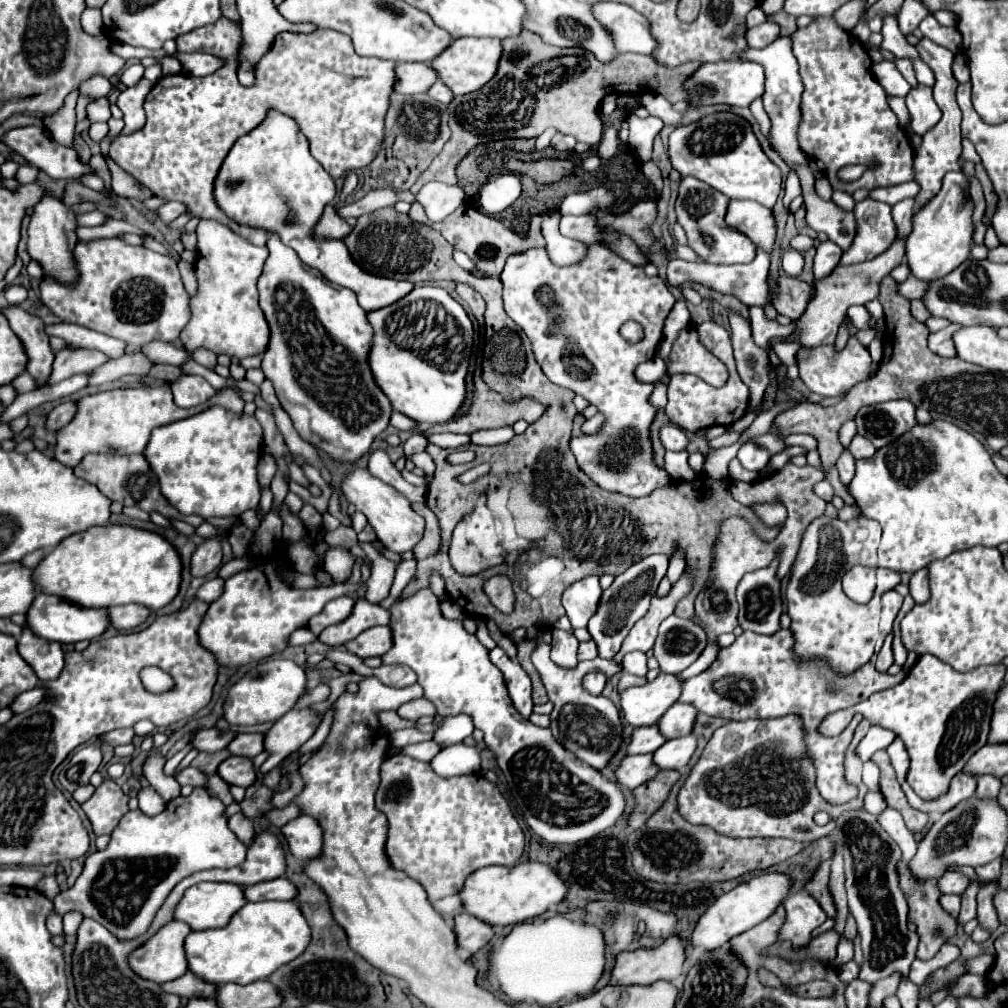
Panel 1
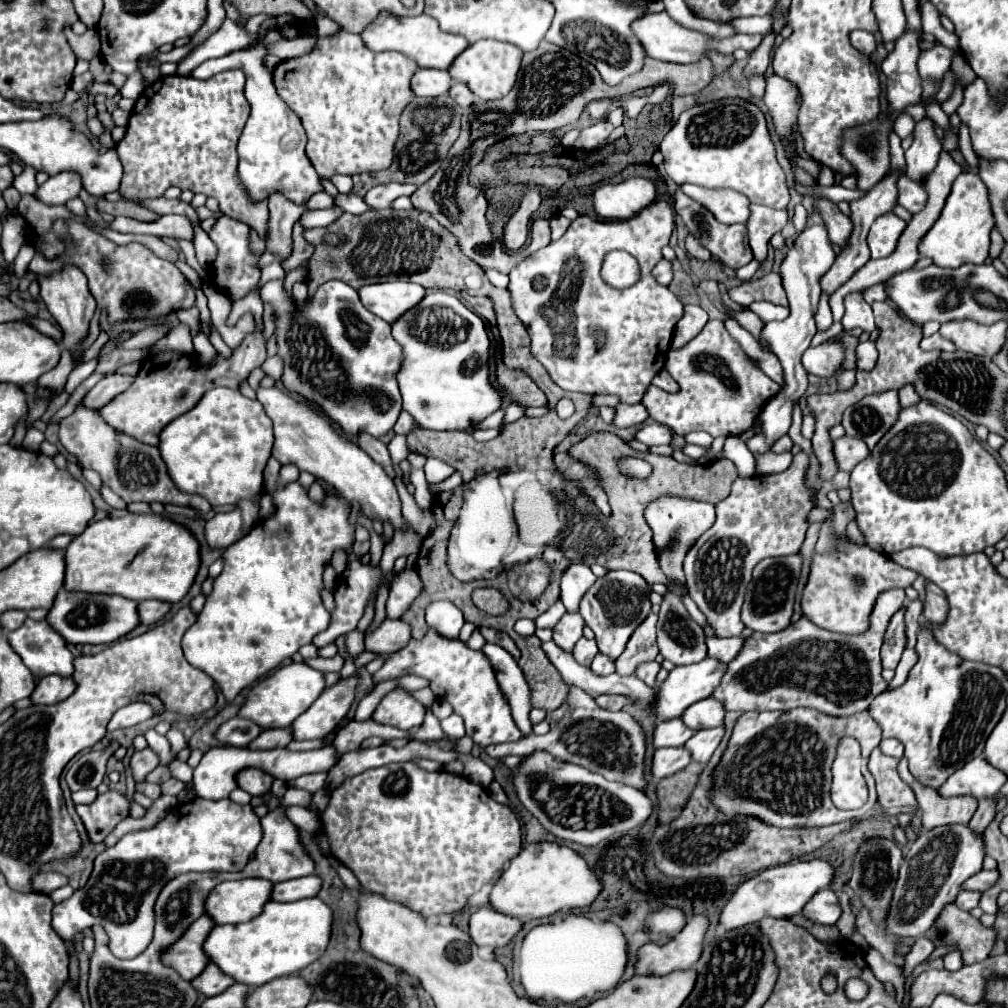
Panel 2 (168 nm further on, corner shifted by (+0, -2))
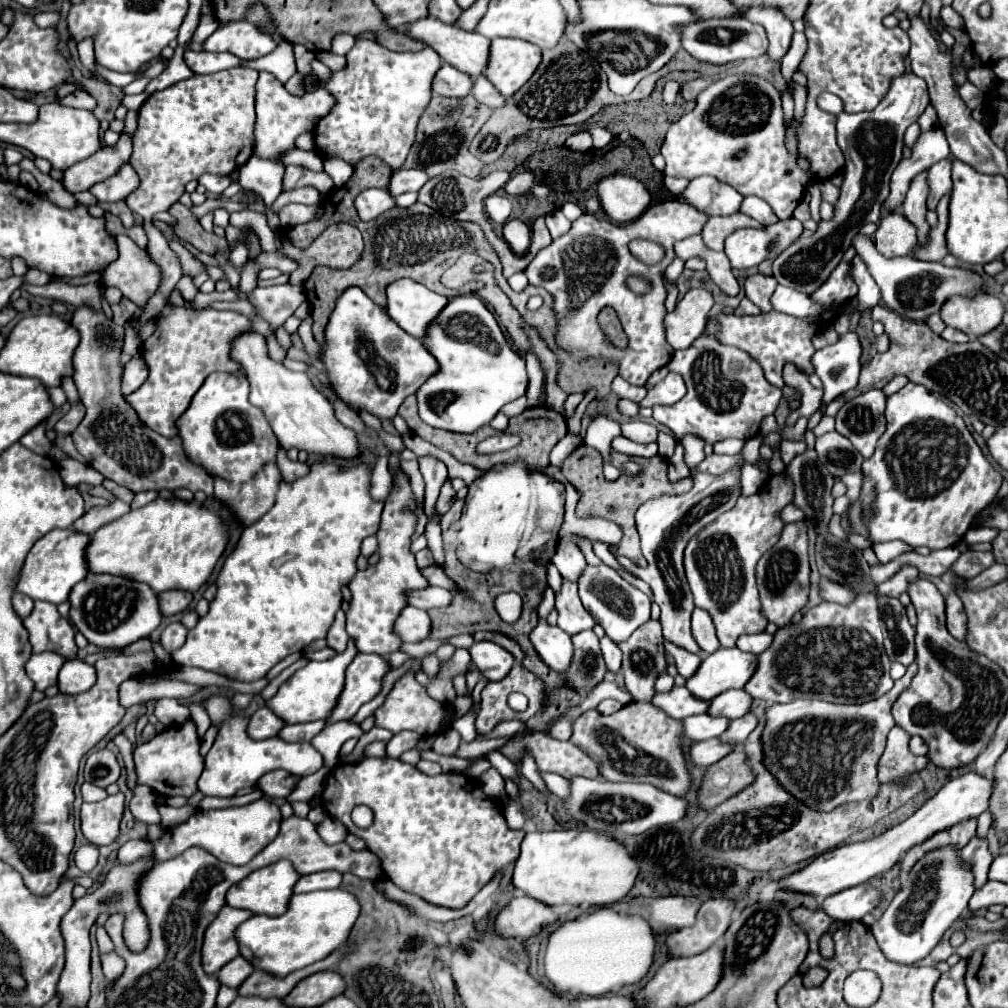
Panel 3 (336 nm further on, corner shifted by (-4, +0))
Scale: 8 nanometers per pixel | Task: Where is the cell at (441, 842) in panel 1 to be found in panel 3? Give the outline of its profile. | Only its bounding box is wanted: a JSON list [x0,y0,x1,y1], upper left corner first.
[321,757,525,909]

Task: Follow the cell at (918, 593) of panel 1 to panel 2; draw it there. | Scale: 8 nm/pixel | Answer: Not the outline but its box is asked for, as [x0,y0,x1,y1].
[923,583,947,623]

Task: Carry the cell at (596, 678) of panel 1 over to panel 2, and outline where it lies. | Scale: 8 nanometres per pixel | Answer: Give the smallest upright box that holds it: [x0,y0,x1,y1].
[591,653,615,675]

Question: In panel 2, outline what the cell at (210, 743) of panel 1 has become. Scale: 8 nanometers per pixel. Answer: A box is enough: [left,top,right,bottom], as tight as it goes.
[217,717,263,747]

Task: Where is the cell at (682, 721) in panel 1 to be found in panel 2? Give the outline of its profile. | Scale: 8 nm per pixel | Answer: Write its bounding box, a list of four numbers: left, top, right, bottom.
[681,697,725,729]

